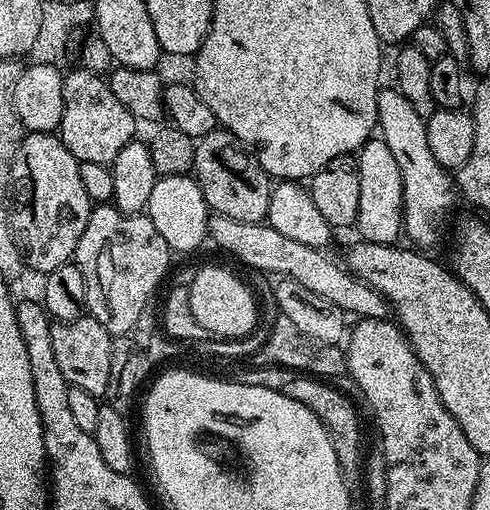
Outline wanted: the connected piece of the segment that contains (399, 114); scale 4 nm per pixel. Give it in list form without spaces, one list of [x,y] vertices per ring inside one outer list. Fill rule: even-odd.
[[[395,87],[381,88],[376,94],[378,111],[376,119],[379,132],[386,147],[394,151],[394,160],[404,172],[404,233],[413,246],[421,250],[431,250],[431,245],[440,241],[440,232],[444,229],[444,220],[452,213],[458,202],[458,190],[453,174],[444,169],[430,152],[430,143],[426,143],[425,118],[414,111],[410,99],[402,95]]]

